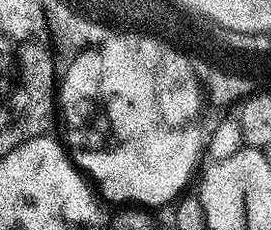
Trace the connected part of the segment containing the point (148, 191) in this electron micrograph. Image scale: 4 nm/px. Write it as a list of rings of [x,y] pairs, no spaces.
[[[48,29],[48,39],[51,41],[49,44],[52,46],[56,70],[56,109],[60,121],[62,117],[66,124],[64,145],[70,160],[93,182],[103,202],[115,201],[118,207],[169,206],[186,189],[185,185],[195,180],[197,166],[194,157],[202,157],[198,153],[198,129],[194,129],[194,113],[198,113],[198,85],[194,85],[190,65],[186,65],[178,53],[170,53],[166,45],[158,45],[158,41],[142,41],[142,37],[118,37],[118,33],[106,33],[106,29]]]

